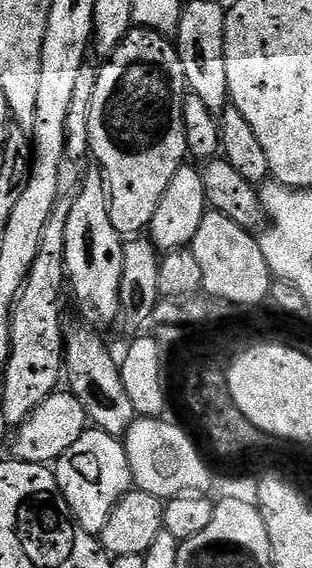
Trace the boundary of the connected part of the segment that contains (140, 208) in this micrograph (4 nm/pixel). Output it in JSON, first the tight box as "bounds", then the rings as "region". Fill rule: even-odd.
{"bounds":[89,26,189,237],"region":[[[136,26],[121,41],[121,45],[115,52],[106,56],[107,63],[97,71],[97,85],[93,89],[93,101],[89,105],[89,151],[97,162],[98,170],[103,172],[103,179],[107,183],[107,200],[110,201],[109,217],[113,221],[113,229],[124,237],[139,237],[150,228],[153,221],[153,213],[157,213],[157,205],[161,205],[161,197],[165,197],[165,189],[169,189],[169,181],[177,174],[177,169],[185,165],[188,158],[187,142],[185,141],[185,121],[183,120],[183,100],[188,94],[189,88],[185,77],[185,65],[181,65],[178,46],[168,36],[159,31],[152,31],[150,27]]]}

